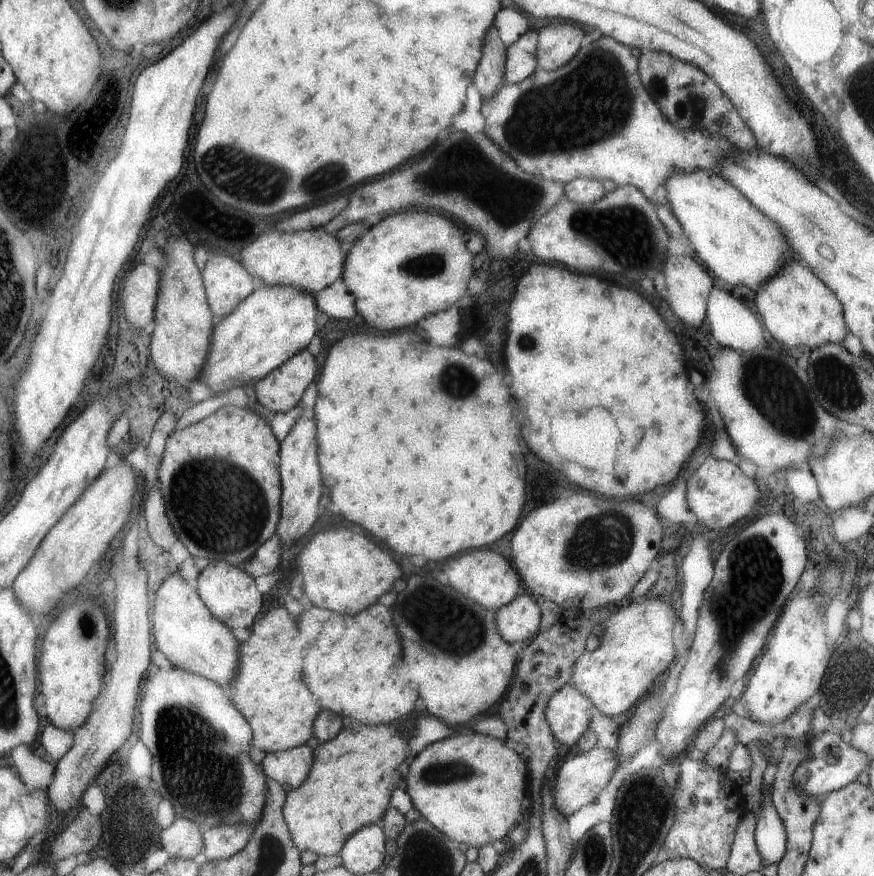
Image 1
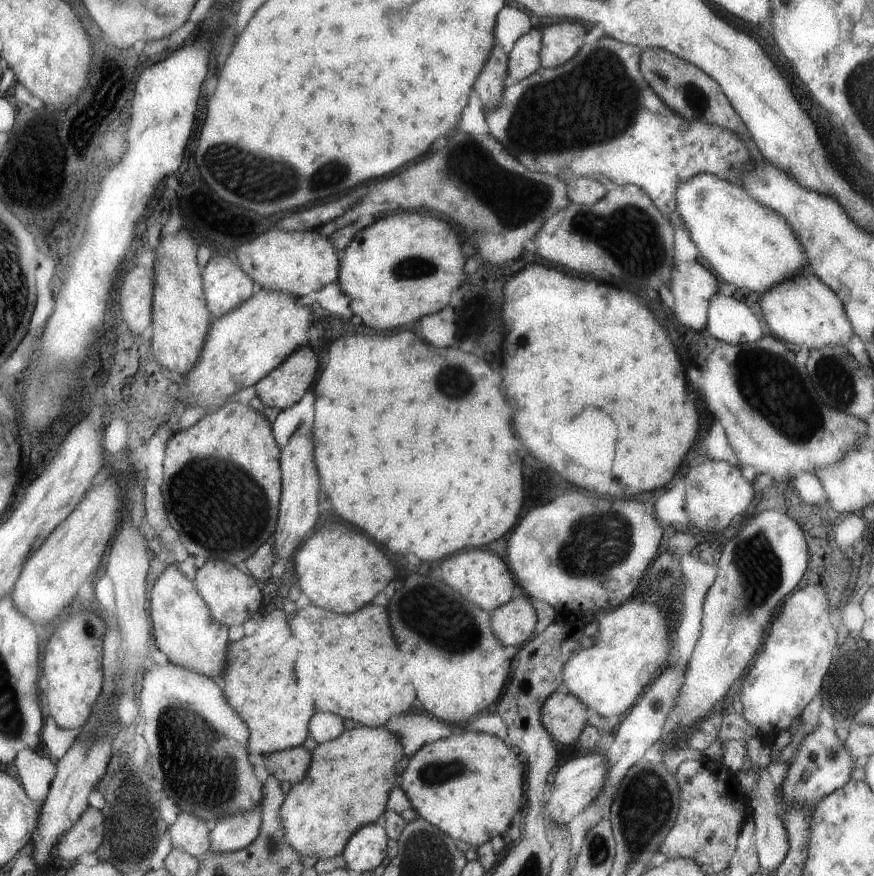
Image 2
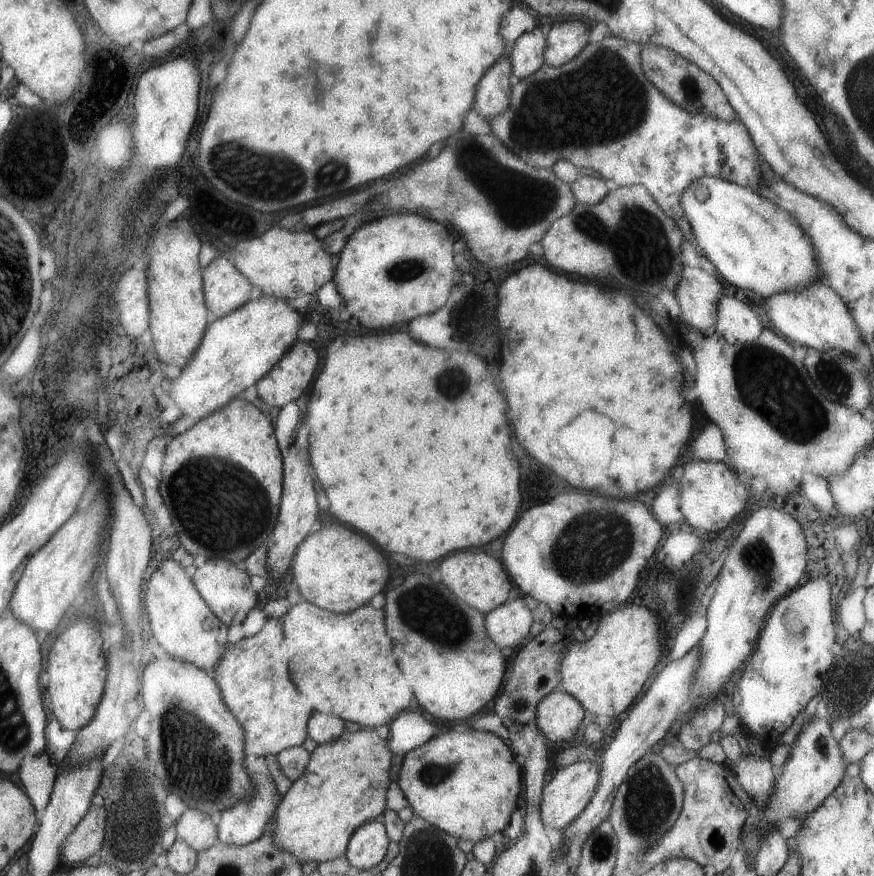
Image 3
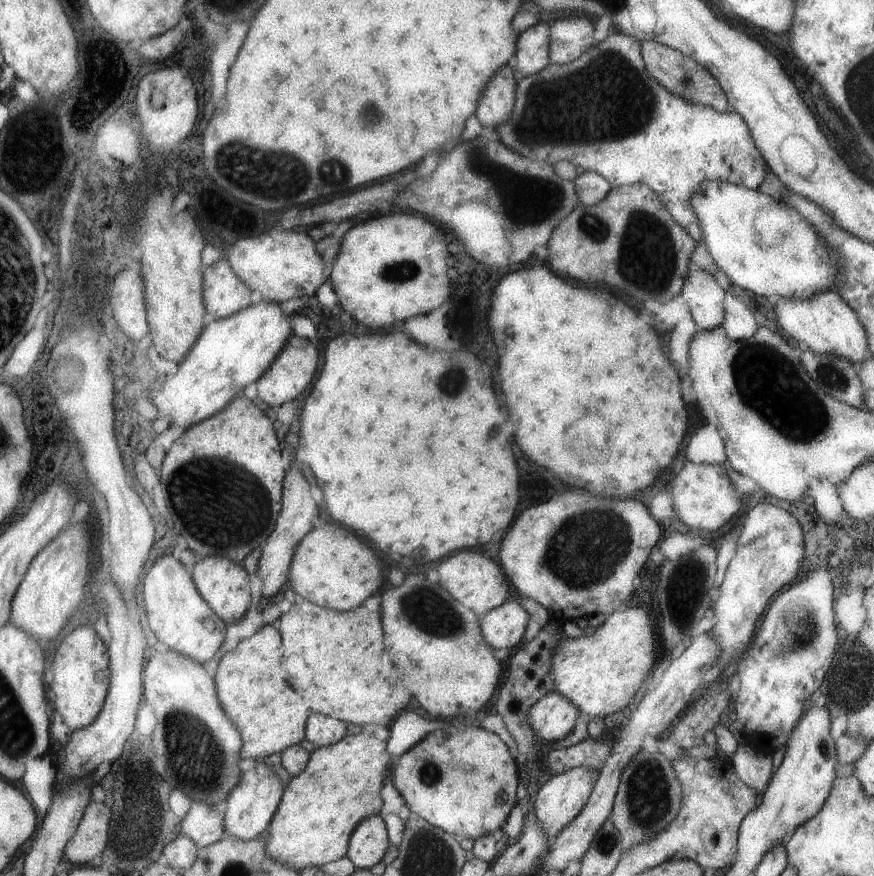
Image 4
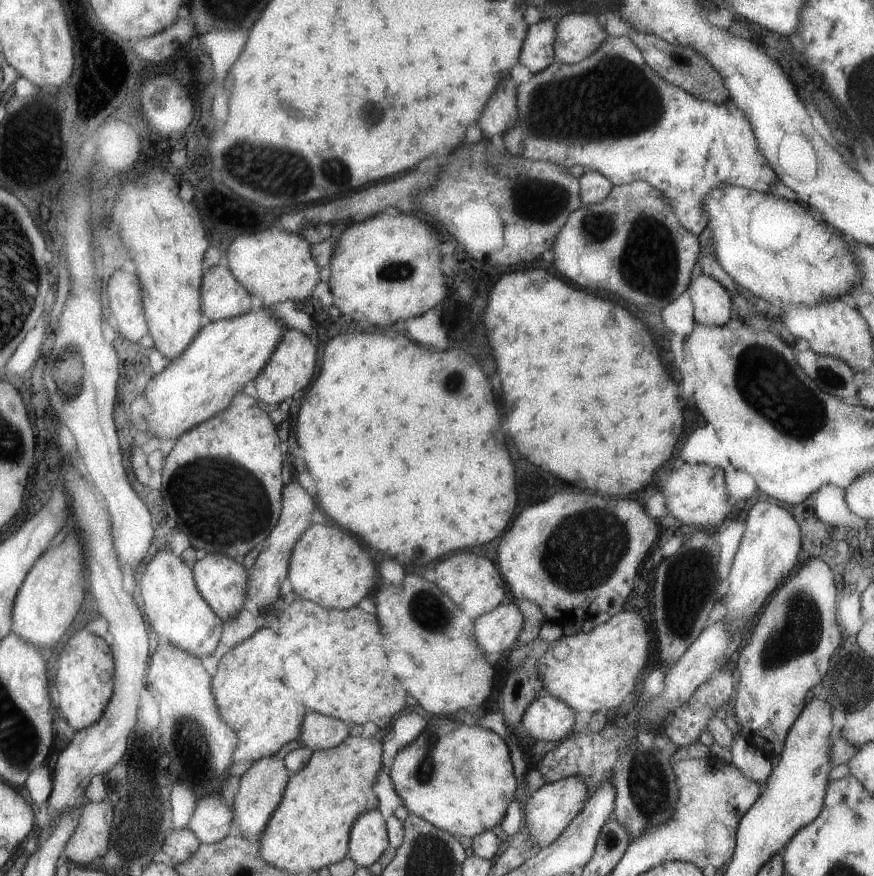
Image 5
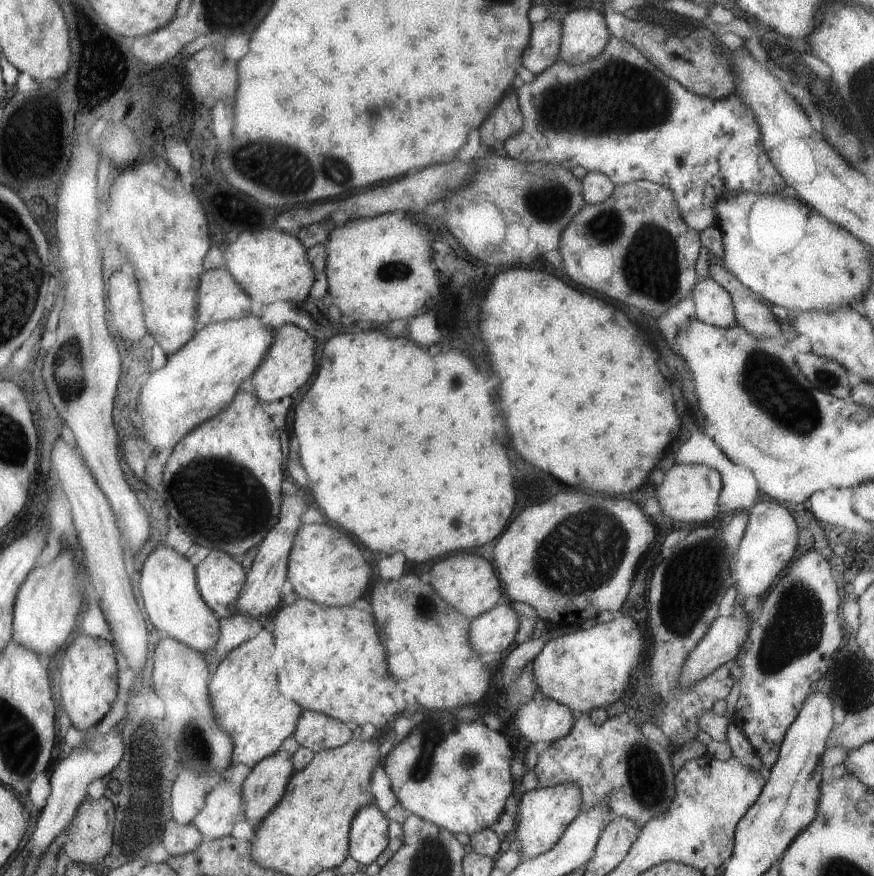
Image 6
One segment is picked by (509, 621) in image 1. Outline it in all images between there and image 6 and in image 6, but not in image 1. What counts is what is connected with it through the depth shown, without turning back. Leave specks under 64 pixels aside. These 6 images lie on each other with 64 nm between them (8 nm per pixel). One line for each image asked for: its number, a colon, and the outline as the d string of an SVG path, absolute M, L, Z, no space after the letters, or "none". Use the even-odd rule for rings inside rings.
2: M519 596L503 608L497 608L491 614L491 622L495 634L499 636L499 640L503 640L505 646L523 646L533 636L539 616L529 598Z
3: M523 596L509 600L487 616L487 632L491 640L495 640L495 644L505 650L519 648L519 644L523 646L523 640L529 638L531 626L533 612L525 604Z
4: M513 596L507 604L495 608L485 618L481 618L483 624L483 636L487 644L493 650L511 650L521 644L525 630L527 630L529 614L519 604L517 596Z
5: M513 602L501 604L493 612L485 614L477 620L479 646L487 654L499 652L505 656L505 652L515 646L519 632L523 628L523 622L525 622L525 618Z
6: M505 604L497 606L485 616L479 616L471 624L471 642L479 654L499 652L505 654L505 650L511 648L515 642L519 630L519 616L517 612Z

